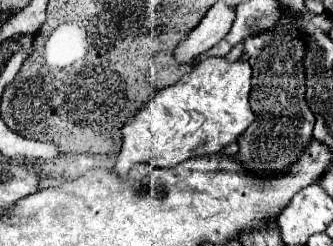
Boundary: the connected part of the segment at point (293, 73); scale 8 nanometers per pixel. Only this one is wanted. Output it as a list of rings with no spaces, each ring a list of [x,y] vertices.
[[[280,25],[274,31],[244,39],[240,59],[248,61],[252,67],[250,107],[254,111],[254,123],[238,137],[240,153],[236,159],[260,177],[274,175],[292,165],[312,139],[314,115],[304,99],[302,53],[304,41],[294,25]]]

